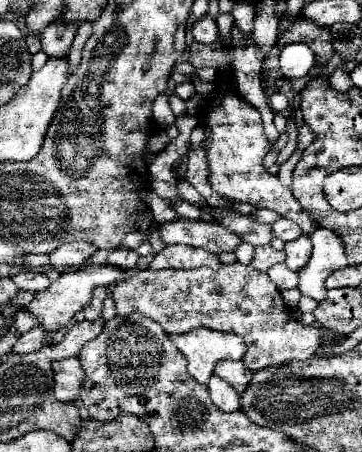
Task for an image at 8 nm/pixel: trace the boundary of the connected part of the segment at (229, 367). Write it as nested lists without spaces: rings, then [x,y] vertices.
[[[219,361],[215,375],[229,381],[239,395],[251,385],[251,379],[253,379],[253,371],[247,369],[241,361]]]

